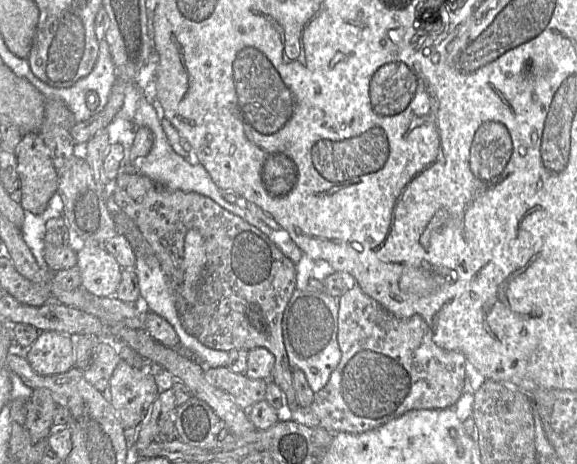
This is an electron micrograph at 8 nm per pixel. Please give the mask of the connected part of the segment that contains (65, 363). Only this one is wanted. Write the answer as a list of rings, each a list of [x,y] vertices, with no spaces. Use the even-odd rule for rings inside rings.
[[[42,331],[23,353],[31,369],[40,376],[52,376],[74,367],[71,337],[52,331]]]

